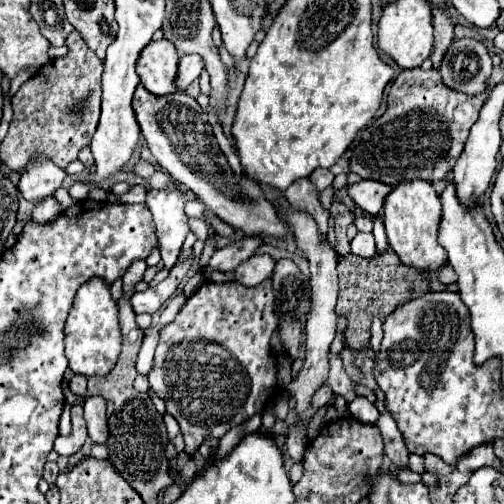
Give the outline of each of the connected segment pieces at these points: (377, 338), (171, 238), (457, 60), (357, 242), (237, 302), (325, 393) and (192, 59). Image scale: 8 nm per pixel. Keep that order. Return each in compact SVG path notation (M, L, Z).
M374 317L372 319L370 333L370 344L372 346L372 350L376 353L380 349L380 344L383 338L382 321L379 318Z
M174 182L174 186L168 188L146 192L146 204L156 222L158 248L166 268L172 268L180 256L184 238L190 230L188 216L184 214L184 202L194 198L196 194L190 194L190 190L180 182Z
M460 38L450 44L438 70L448 88L464 94L480 94L492 74L492 60L482 42Z
M358 232L350 246L352 246L352 252L356 256L360 256L360 258L374 258L378 254L376 252L376 242L374 242L374 234Z
M206 280L188 298L176 320L162 328L148 380L152 392L166 402L166 412L176 418L190 458L206 438L222 438L230 428L244 424L254 414L262 414L270 398L270 386L276 394L278 366L270 352L270 336L276 326L272 280L260 282L256 288L246 288L238 282L216 284Z
M326 384L320 386L320 390L316 390L316 394L312 396L312 410L318 410L318 408L326 406L326 402L330 400L330 396L332 396L332 390Z
M192 54L192 56L182 56L180 60L180 70L178 70L178 78L176 78L176 84L180 90L186 90L202 72L204 68L204 60L198 56L198 54Z

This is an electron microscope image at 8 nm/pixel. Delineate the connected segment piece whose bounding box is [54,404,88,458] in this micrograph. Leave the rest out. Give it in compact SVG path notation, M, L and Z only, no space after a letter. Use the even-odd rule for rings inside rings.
M74 404L72 406L72 434L68 436L58 436L54 441L54 451L58 452L58 456L66 456L70 458L72 454L76 454L84 440L86 440L86 422L82 416L82 406Z

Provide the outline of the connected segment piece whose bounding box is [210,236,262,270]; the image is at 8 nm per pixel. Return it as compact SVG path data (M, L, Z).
M246 236L242 240L236 240L220 250L216 250L214 256L210 258L210 266L214 264L214 268L218 268L218 270L234 270L240 262L248 260L260 244L262 244L262 238L258 238L258 236Z

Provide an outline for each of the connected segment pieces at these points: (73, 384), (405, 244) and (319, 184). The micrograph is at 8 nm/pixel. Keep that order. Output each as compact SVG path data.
M74 374L72 380L70 380L70 390L72 390L78 398L84 398L84 396L86 396L86 380L84 380L80 374Z
M412 180L396 186L384 202L384 228L390 248L398 254L404 266L436 274L446 264L446 250L438 244L438 226L442 218L442 204L434 186L426 180Z
M316 170L316 172L312 172L310 182L316 186L316 190L322 192L324 188L328 188L332 184L332 174L330 174L330 180L326 180L326 170Z

